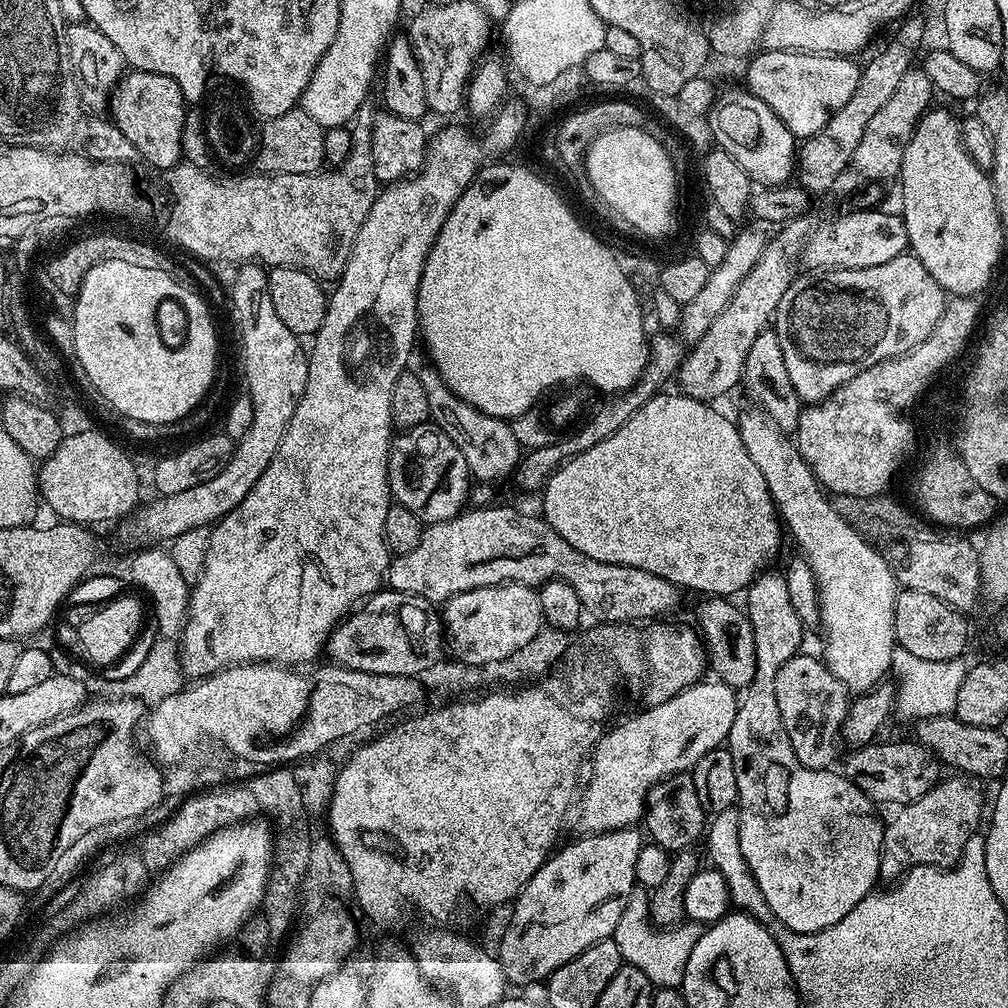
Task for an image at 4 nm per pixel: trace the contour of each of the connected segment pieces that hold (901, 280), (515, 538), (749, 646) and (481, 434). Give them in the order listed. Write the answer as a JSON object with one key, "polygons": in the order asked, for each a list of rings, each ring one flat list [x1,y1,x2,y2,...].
{"polygons":[[[911,254,866,270,833,268,813,275,813,280,803,276,782,294,774,331,786,358,786,374,805,405,820,403,850,378,917,348,938,326,946,303,944,287]],[[472,506,450,518,446,522,427,525,421,534,421,541,414,550,404,555,393,555,386,573,386,584,391,591,405,592,421,596,433,602,447,602,451,596,462,594,482,586,495,584,530,584,539,586,547,580,570,582,574,594,578,594,580,607,593,616,600,624,628,626,632,620,652,622,664,618,680,604,681,588,674,582,653,572,638,570,634,566,614,566,610,562,598,562,582,550,574,550,558,530,549,526,548,521,539,515,519,512,516,508,496,508,497,506]],[[705,595,696,604,695,627,698,629,706,653,706,664,717,681,728,684,733,690,742,690,754,678,756,655,754,654,754,626,747,611,731,599]],[[431,366,419,369,422,386,426,390,426,398,430,401,430,420,462,450,462,458,466,458,468,471,477,481,497,482,513,475,520,464,522,449,518,438,514,438,514,430,507,420,499,420,480,412,470,406,458,394,454,394,444,384,440,373]]]}

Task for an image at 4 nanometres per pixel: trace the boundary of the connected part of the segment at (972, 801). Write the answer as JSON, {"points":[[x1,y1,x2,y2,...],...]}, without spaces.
{"points":[[952,774,952,777,941,779,929,792,922,794,914,802,903,805,900,812,891,821,887,821,884,830,884,845,880,848,880,876,888,882,899,881,909,868,917,868,920,864,928,864,932,868,951,868,960,861,966,842,977,835,980,819,985,819,984,792,980,789,981,781,963,774]]}

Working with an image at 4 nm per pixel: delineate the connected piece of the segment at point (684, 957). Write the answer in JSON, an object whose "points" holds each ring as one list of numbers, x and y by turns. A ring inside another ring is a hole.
{"points":[[633,894,626,910,622,910,622,918,618,918,614,939,621,961,642,970,642,974,650,978,653,986,680,988,684,982,684,967,690,958,690,950,694,950,694,942,698,942,701,931,701,925,695,922,681,922,673,927,657,930,648,915,648,896]]}

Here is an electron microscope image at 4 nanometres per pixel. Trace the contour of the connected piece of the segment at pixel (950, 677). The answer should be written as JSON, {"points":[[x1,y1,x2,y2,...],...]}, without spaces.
{"points":[[897,647,892,651,891,675,900,679,895,685,897,713,901,712,911,722,929,720,931,716,951,716,956,711,958,702,958,686,962,686,962,678,966,678,969,665,963,659,930,662,930,658,918,658,910,654,910,650]]}

